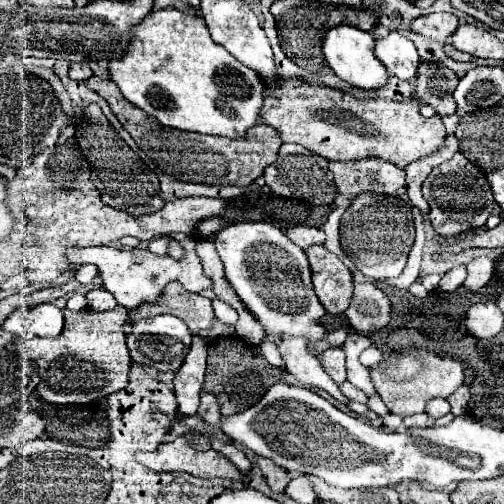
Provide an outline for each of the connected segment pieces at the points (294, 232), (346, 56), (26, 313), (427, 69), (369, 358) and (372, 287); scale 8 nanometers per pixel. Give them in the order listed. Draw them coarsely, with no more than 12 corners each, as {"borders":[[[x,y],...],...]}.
{"borders":[[[294,226],[286,236],[300,248],[324,244],[324,232],[310,226]],[[334,26],[322,54],[336,76],[364,90],[388,80],[372,34]],[[54,304],[14,310],[2,324],[16,336],[56,336]],[[420,62],[416,98],[438,116],[456,112],[458,76],[438,62]],[[374,346],[360,354],[364,366],[374,366],[382,360],[382,352]],[[354,282],[344,314],[356,332],[390,322],[390,300],[374,282]]]}

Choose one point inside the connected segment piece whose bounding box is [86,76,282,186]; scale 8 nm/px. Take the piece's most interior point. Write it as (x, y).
(192, 157)

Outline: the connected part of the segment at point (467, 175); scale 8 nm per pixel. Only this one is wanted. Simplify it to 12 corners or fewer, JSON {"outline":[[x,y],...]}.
{"outline":[[460,152],[424,180],[444,236],[484,226],[494,196]]}

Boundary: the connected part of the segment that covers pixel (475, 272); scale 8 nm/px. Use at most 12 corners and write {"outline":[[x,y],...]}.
{"outline":[[488,258],[470,262],[464,286],[478,292],[490,280],[494,262]]}

